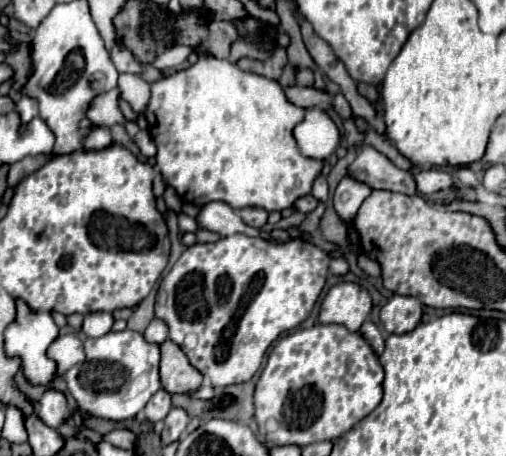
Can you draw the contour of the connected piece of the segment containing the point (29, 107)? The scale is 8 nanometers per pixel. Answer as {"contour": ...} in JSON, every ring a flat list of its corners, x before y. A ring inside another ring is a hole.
{"contour":[[22,95,22,99,20,99,18,105,16,105,16,113,18,113,20,119,22,119,20,133,24,133,26,127,28,127,28,123,30,123,34,117,38,117,38,105,36,105,36,101,30,101,30,97]]}

